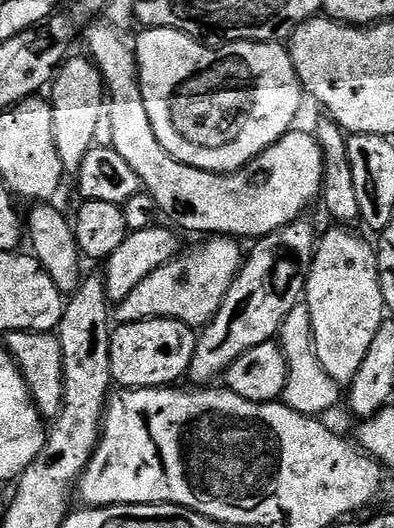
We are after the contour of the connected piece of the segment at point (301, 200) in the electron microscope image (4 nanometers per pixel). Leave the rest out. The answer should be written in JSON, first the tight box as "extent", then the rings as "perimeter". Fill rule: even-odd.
{"extent":[84,24,323,240],"perimeter":[[[93,24],[84,35],[89,45],[87,51],[101,78],[105,81],[107,91],[107,126],[113,129],[111,149],[119,152],[127,164],[131,164],[135,176],[139,176],[144,193],[150,194],[155,200],[158,211],[174,222],[174,227],[182,226],[185,230],[194,230],[201,236],[232,236],[237,240],[256,240],[283,228],[287,224],[298,221],[301,214],[314,201],[318,201],[323,176],[323,156],[312,133],[304,134],[300,128],[294,128],[280,138],[271,148],[264,150],[255,160],[248,162],[241,170],[232,174],[213,174],[209,170],[200,170],[182,162],[176,162],[159,144],[159,136],[151,128],[151,120],[147,120],[147,104],[143,104],[143,92],[137,76],[137,56],[132,45],[129,46],[119,38],[118,31],[108,24]]]}

